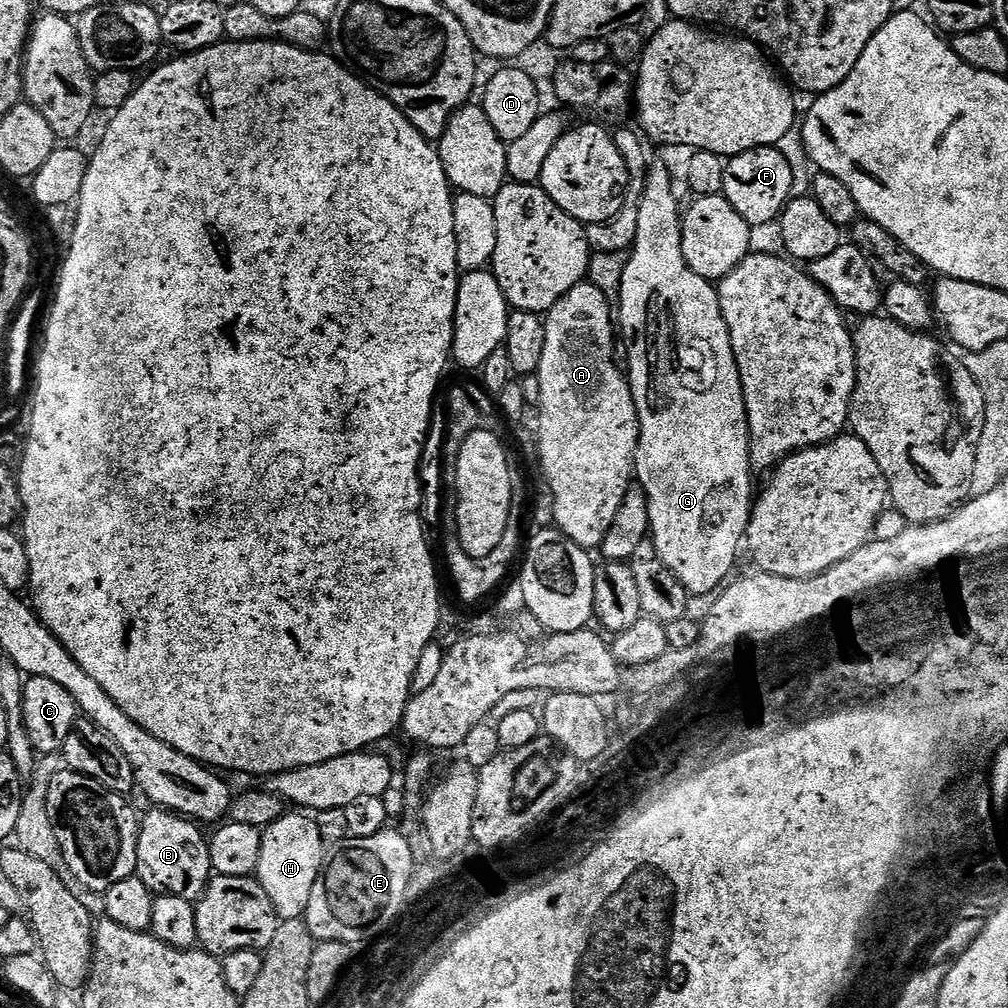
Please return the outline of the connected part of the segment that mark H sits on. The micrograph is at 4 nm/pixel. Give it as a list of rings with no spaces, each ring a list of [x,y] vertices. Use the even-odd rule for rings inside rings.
[[[286,814],[269,828],[263,829],[260,838],[262,850],[254,873],[281,921],[303,917],[310,902],[310,890],[314,890],[314,882],[322,870],[326,855],[326,845],[315,819],[308,814],[296,815],[300,816]]]

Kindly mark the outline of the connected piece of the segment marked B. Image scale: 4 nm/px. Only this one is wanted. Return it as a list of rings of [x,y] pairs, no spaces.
[[[148,810],[138,824],[136,833],[136,870],[134,875],[142,878],[146,886],[154,894],[161,896],[173,896],[174,898],[186,898],[197,901],[200,895],[208,889],[208,881],[212,879],[212,863],[210,862],[210,850],[206,836],[200,833],[201,825],[185,817],[176,815],[167,810]]]

